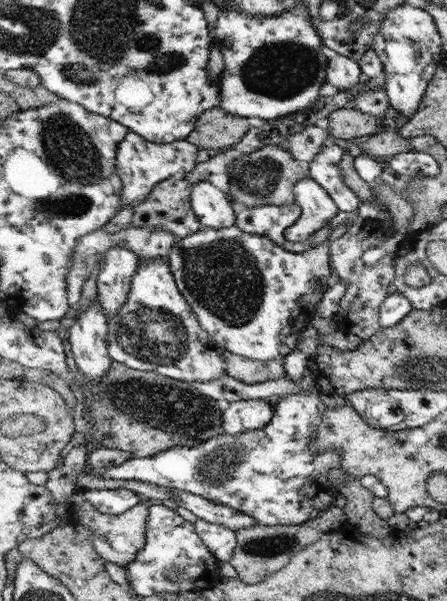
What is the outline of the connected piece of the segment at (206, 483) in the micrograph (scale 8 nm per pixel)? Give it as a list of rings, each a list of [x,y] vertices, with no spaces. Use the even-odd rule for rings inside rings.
[[[312,321],[309,322],[298,338],[297,348],[283,358],[285,376],[288,380],[294,381],[301,391],[278,396],[273,400],[272,418],[263,427],[235,435],[220,432],[218,436],[206,440],[204,444],[172,447],[154,458],[135,458],[122,465],[112,466],[110,469],[94,471],[95,474],[106,479],[143,481],[171,490],[179,489],[198,494],[212,502],[218,502],[253,516],[258,520],[258,525],[299,526],[320,517],[332,506],[336,494],[340,494],[336,492],[329,477],[330,472],[340,466],[340,454],[336,450],[324,450],[322,454],[310,450],[310,442],[313,442],[317,428],[328,409],[321,401],[320,393],[313,391],[316,377],[312,373],[311,358],[317,352],[318,335],[317,327],[313,326]]]

